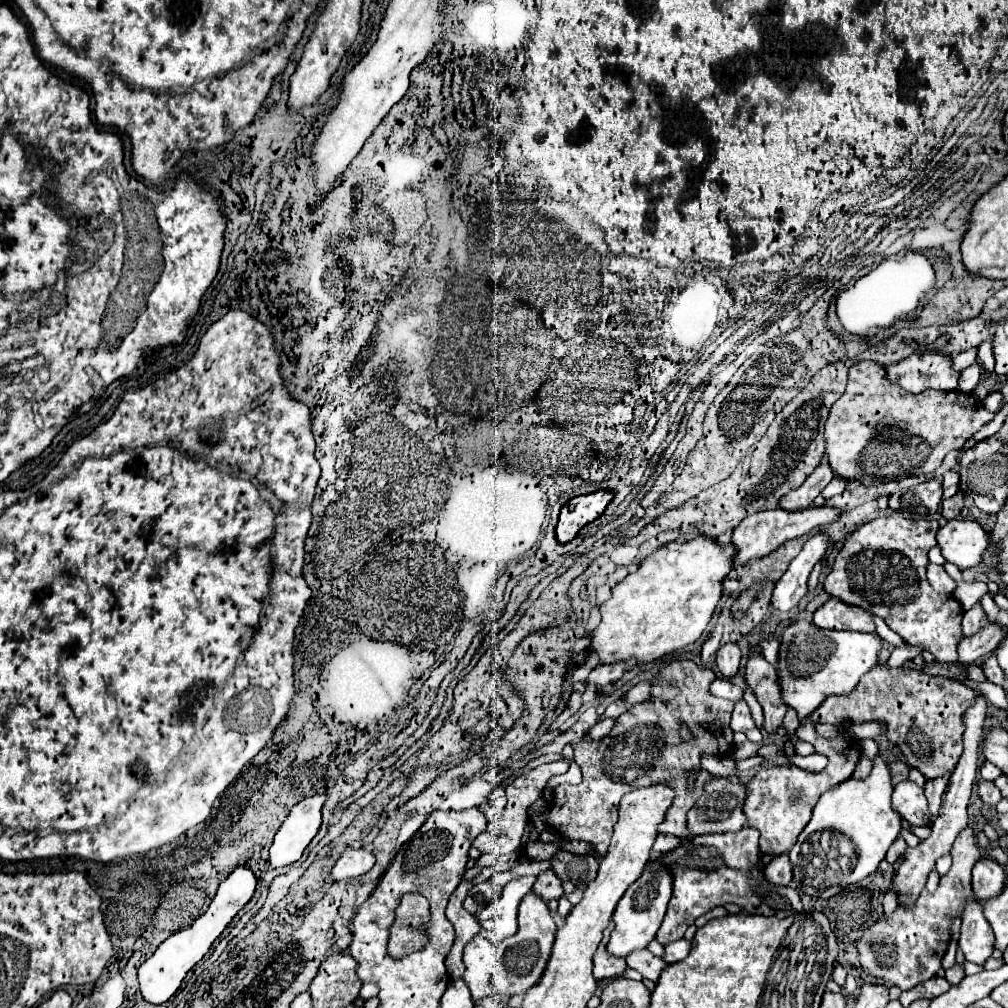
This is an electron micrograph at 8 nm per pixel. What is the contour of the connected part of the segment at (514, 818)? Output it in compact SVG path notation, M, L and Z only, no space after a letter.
M555 760L555 762L551 762L551 764L541 764L541 766L537 766L537 768L529 770L529 772L525 772L525 774L521 774L519 778L515 778L515 780L507 786L507 806L503 808L503 812L501 812L497 818L493 818L493 820L487 824L485 832L481 832L481 834L475 838L473 846L479 848L481 854L491 852L493 856L509 854L509 852L521 848L523 828L525 828L525 824L529 822L529 816L527 816L529 806L541 796L541 792L543 792L543 788L545 788L547 780L549 780L553 774L563 774L567 768L569 768L567 760Z

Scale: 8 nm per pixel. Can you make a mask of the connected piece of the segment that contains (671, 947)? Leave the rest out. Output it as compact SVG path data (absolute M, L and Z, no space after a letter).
M683 938L683 940L677 940L677 942L671 942L671 944L665 946L665 956L663 956L663 960L665 960L667 964L679 962L679 960L687 958L689 950L691 950L691 942L685 940L685 938Z

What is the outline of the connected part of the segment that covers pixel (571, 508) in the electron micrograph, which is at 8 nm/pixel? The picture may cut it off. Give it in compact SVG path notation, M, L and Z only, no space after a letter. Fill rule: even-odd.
M599 490L593 494L585 494L585 496L577 496L573 500L569 500L559 514L559 522L555 526L555 536L557 542L565 544L569 540L573 540L577 536L577 532L593 522L595 518L599 518L603 514L603 510L607 508L607 504L611 502L613 494L609 490Z

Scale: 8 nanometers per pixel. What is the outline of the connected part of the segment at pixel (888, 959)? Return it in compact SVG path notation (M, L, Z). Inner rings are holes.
M967 826L959 832L951 848L951 856L953 866L945 876L941 876L939 888L933 894L919 894L911 910L897 906L889 918L879 920L865 930L859 940L859 962L869 976L881 978L885 984L899 986L901 990L909 990L937 974L947 950L951 920L963 912L963 900L971 896L971 868L981 858L973 828Z

